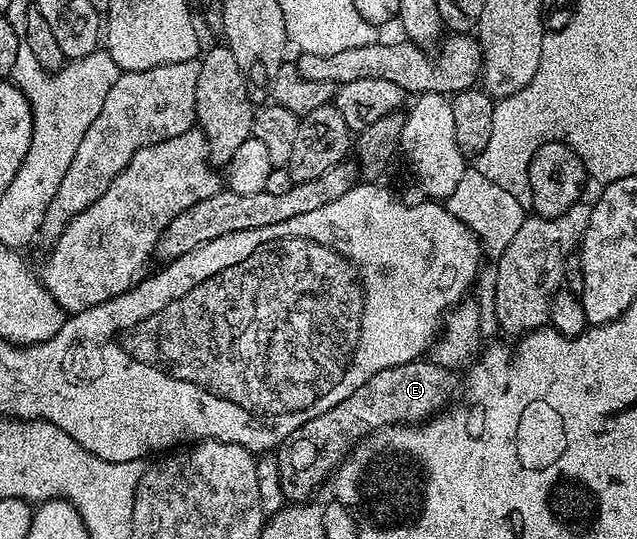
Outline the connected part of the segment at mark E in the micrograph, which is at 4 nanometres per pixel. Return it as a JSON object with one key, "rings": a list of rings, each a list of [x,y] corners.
{"rings":[[[425,360],[399,363],[399,367],[387,367],[387,371],[371,375],[371,379],[367,379],[363,387],[351,391],[343,403],[335,403],[331,411],[323,411],[323,415],[307,419],[303,427],[287,435],[287,439],[275,450],[279,463],[279,483],[286,502],[304,503],[310,500],[341,466],[353,446],[368,433],[388,425],[412,425],[428,421],[454,400],[458,374],[440,360]]]}

